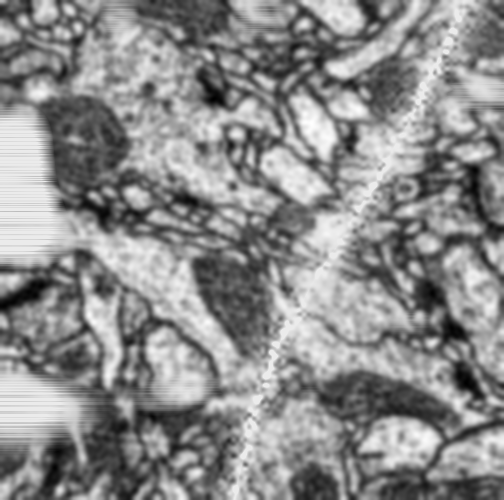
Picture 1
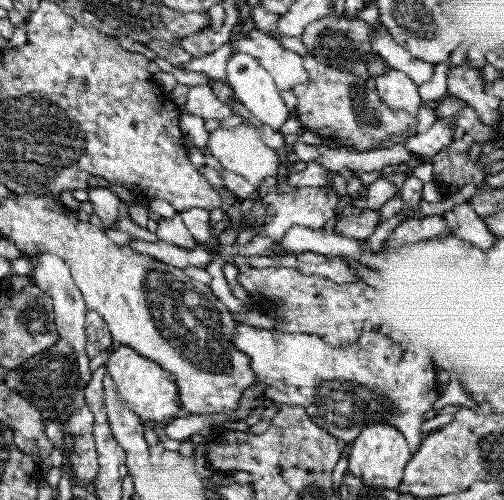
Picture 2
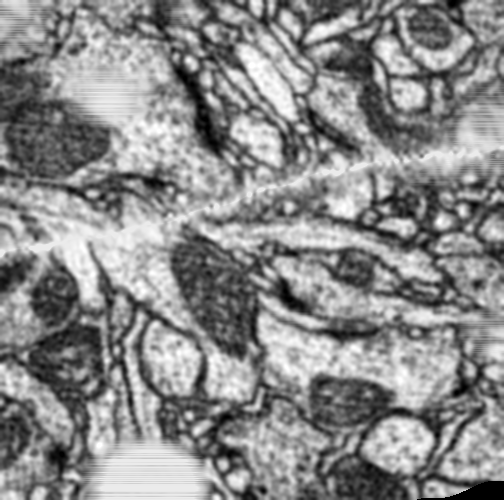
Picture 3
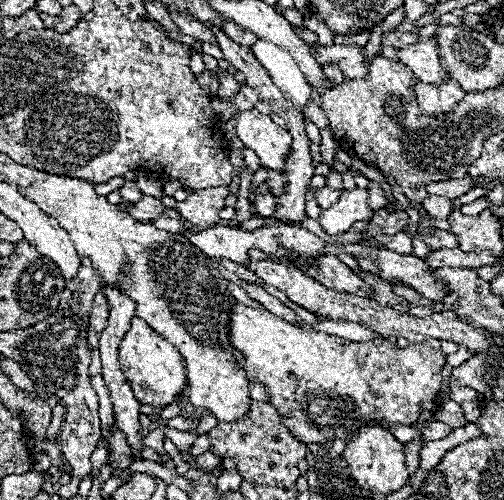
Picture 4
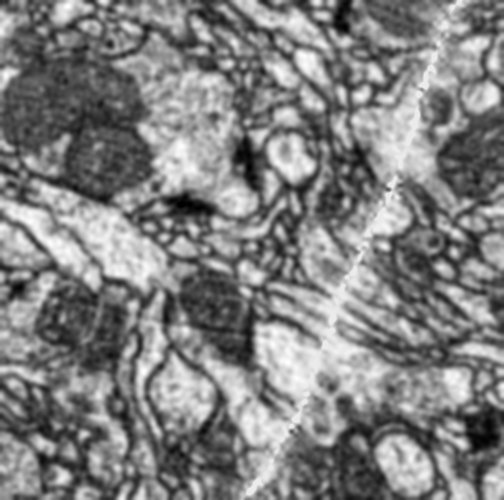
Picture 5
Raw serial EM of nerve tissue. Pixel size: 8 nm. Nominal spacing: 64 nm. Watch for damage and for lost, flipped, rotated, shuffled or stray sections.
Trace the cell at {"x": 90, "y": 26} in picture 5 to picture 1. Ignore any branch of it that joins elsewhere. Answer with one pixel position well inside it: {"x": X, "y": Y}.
{"x": 63, "y": 34}

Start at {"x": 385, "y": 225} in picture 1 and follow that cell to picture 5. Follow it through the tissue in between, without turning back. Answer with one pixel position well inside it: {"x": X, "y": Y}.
{"x": 444, "y": 267}

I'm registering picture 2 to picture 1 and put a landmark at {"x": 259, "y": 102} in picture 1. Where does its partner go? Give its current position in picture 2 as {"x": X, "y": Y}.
{"x": 207, "y": 90}

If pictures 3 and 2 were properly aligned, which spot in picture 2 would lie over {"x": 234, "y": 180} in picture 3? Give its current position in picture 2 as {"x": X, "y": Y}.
{"x": 208, "y": 190}

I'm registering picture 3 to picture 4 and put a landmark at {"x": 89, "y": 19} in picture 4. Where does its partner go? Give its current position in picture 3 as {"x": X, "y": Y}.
{"x": 72, "y": 38}

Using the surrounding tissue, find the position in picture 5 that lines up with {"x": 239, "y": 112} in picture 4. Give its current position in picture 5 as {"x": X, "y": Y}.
{"x": 275, "y": 138}

